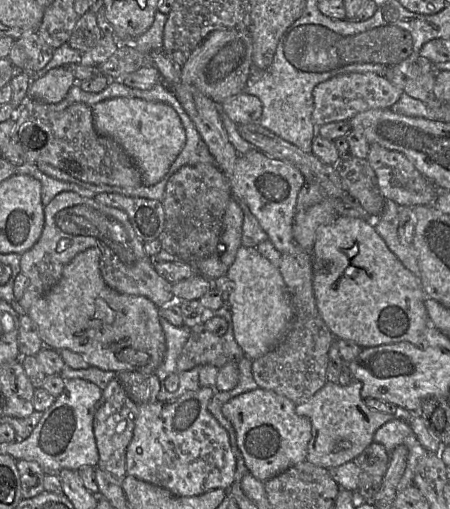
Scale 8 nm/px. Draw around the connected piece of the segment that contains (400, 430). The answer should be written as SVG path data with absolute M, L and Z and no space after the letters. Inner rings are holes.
M399 418L389 420L375 432L374 441L383 445L389 454L398 445L404 445L407 448L405 469L396 488L399 491L413 485L415 466L428 451L417 440L408 423Z

